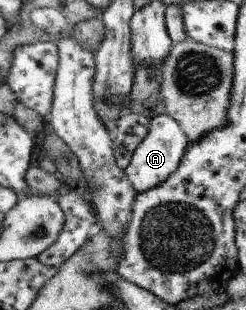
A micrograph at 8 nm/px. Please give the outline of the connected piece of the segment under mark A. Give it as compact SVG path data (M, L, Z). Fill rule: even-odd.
M164 112L150 119L147 136L135 149L131 166L126 170L136 192L147 192L164 183L180 166L180 160L190 142L188 135L174 117Z

